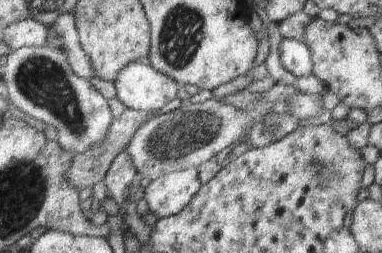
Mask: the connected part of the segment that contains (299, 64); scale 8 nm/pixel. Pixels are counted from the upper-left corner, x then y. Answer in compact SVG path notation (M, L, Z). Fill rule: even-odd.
M283 38L279 54L281 66L293 75L299 77L314 74L314 56L305 43Z

